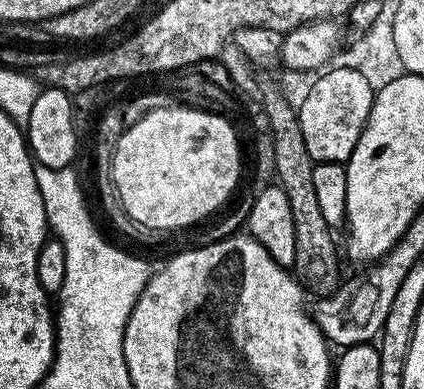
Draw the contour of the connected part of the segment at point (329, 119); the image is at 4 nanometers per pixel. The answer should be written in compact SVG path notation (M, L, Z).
M358 66L329 70L319 75L324 74L308 89L303 104L298 104L298 117L305 148L315 163L346 164L361 133L367 128L367 119L371 116L371 106L375 103L377 91L372 80L359 72Z

